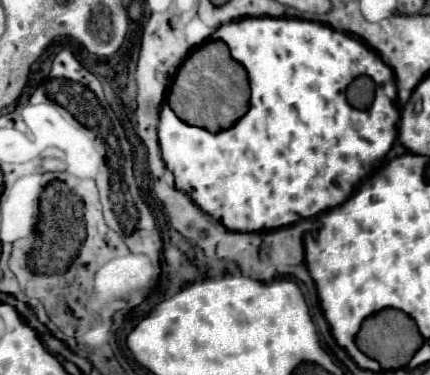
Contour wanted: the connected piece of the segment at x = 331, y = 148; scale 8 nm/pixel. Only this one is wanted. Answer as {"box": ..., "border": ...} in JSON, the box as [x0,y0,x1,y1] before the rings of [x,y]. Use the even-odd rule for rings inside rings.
{"box":[158,17,400,233],"border":[[[244,17],[222,25],[212,37],[224,41],[232,57],[248,71],[250,109],[230,129],[210,133],[180,121],[166,103],[162,105],[158,141],[162,159],[176,177],[176,189],[184,191],[214,221],[242,233],[286,227],[346,201],[356,185],[378,165],[374,161],[384,159],[397,139],[400,111],[393,102],[396,85],[392,69],[360,39],[304,19]],[[358,75],[372,77],[386,93],[385,96],[378,89],[372,105],[365,110],[352,109],[346,103],[346,85]]]}

